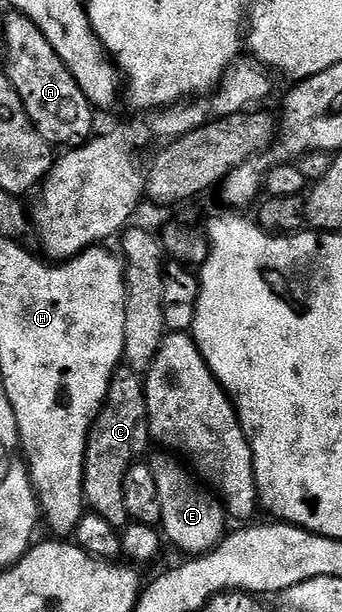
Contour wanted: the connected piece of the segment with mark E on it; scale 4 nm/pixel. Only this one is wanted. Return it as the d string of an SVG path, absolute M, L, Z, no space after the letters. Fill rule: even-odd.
M168 452L159 453L151 455L150 465L158 484L158 497L162 499L160 526L163 537L167 541L169 538L178 549L185 550L185 555L206 554L219 546L226 537L230 523L226 507L207 485L198 481L197 475L179 457Z

